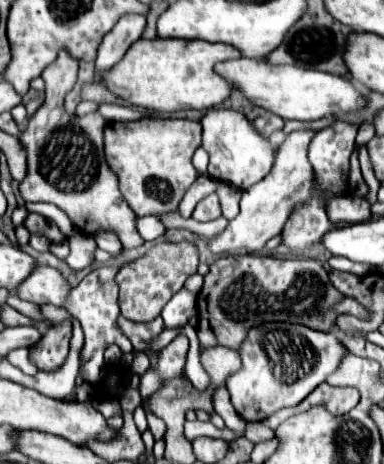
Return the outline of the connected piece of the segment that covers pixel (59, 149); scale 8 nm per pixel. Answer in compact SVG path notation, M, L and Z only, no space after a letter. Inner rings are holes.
M61 51L61 55L57 55L57 61L53 61L53 65L49 65L41 75L47 87L45 105L33 117L29 117L27 129L19 137L23 147L27 149L27 177L19 185L21 195L25 201L47 201L47 203L57 205L71 217L73 225L85 235L93 235L97 233L97 229L109 229L119 235L125 249L141 247L143 239L135 229L137 215L127 205L127 201L121 197L117 177L109 169L105 155L103 155L103 127L107 121L99 113L93 113L93 121L73 121L73 115L63 109L63 97L67 91L73 89L77 81L77 69L79 69L79 61L73 55Z

